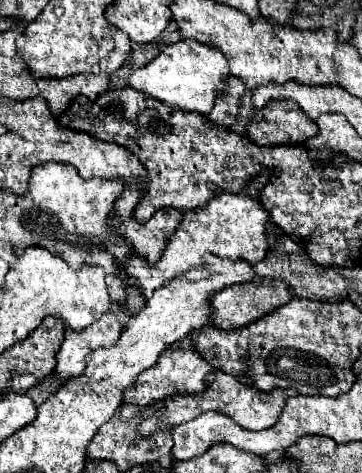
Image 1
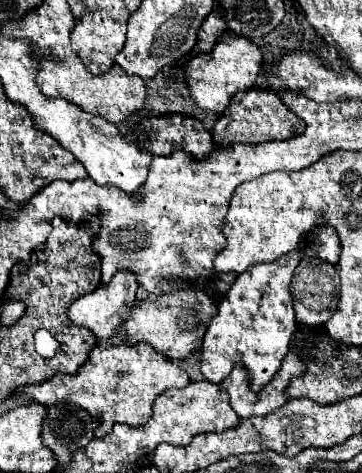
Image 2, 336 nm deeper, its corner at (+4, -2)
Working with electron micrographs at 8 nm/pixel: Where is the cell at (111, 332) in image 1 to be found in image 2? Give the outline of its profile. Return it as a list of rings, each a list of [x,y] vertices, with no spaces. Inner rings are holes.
[[[119,270],[107,284],[75,300],[69,308],[69,320],[77,326],[87,326],[97,338],[109,338],[119,330],[121,318],[129,312],[129,306],[135,302],[137,288],[139,284],[135,284],[135,274],[131,274],[131,270]]]

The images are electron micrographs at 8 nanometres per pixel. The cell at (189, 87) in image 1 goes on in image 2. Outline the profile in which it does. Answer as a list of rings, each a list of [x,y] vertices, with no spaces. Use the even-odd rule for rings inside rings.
[[[229,34],[229,40],[221,38],[209,54],[197,54],[187,62],[185,84],[189,86],[191,96],[199,108],[221,114],[229,106],[229,100],[233,98],[233,94],[255,86],[261,66],[263,66],[263,52],[259,44],[255,44],[249,38]]]

